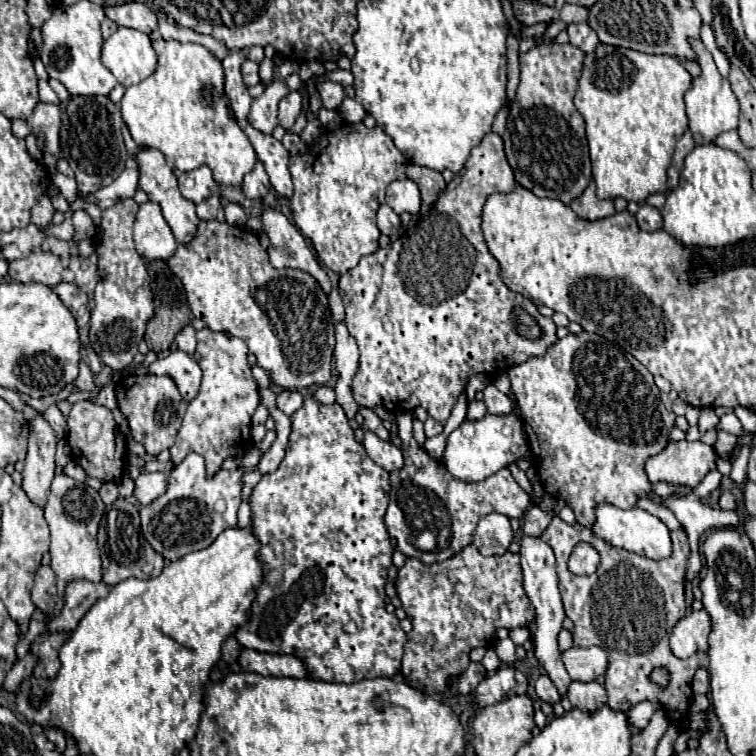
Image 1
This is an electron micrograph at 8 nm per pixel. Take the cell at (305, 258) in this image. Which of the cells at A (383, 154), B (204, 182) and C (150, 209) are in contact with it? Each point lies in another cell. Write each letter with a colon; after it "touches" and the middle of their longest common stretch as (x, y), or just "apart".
A: touches (308, 242)
B: apart
C: apart

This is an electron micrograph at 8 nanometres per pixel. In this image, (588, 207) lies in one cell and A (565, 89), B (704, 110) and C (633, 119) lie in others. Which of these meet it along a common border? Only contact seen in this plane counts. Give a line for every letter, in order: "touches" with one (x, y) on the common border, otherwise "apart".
A: touches (582, 193)
B: apart
C: touches (597, 196)

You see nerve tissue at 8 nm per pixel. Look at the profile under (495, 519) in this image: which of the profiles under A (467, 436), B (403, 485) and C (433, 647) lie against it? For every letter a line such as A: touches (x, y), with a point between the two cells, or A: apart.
A: apart
B: touches (485, 516)
C: touches (487, 555)

